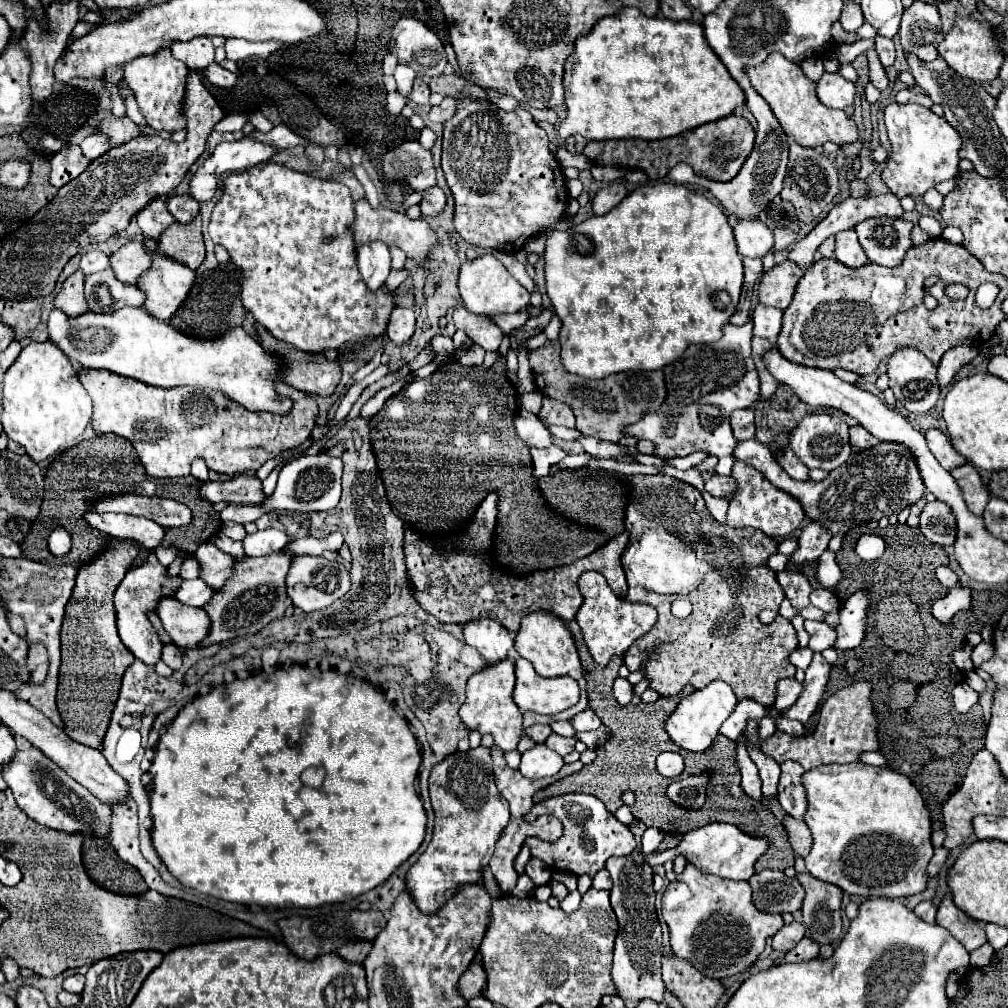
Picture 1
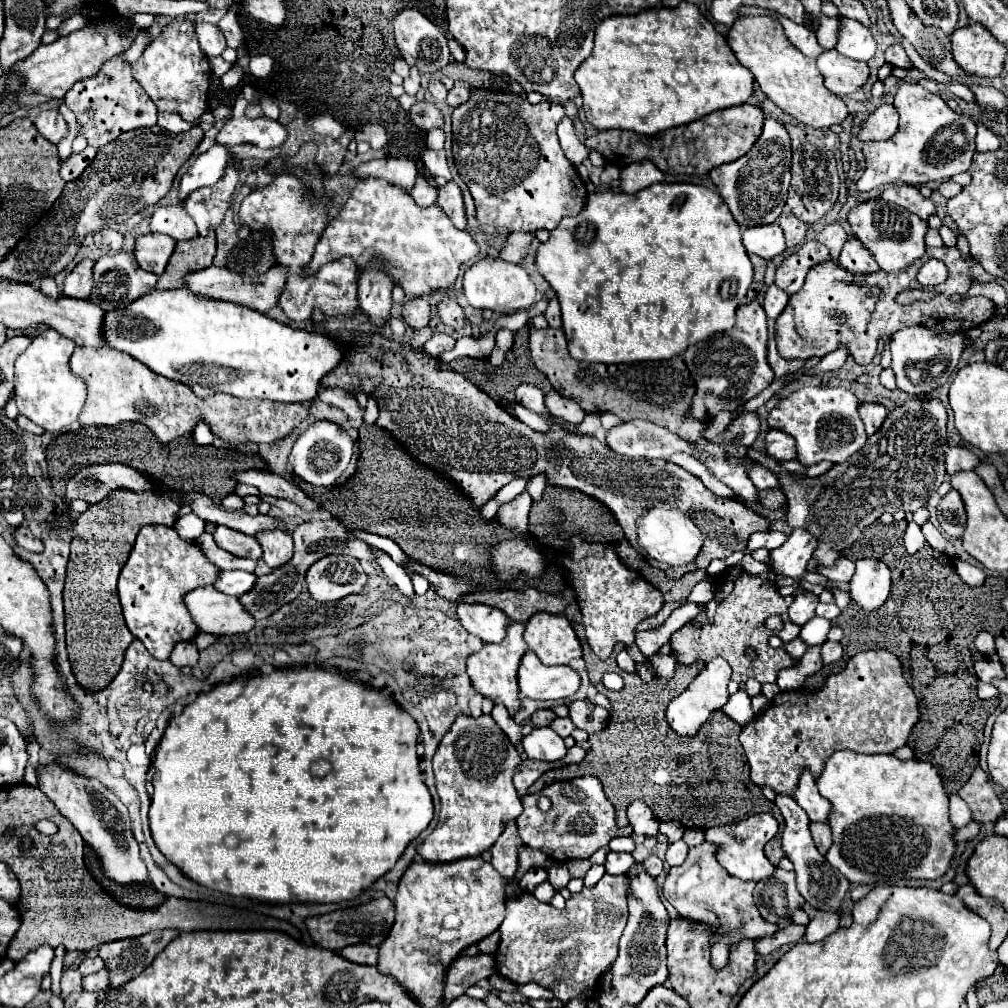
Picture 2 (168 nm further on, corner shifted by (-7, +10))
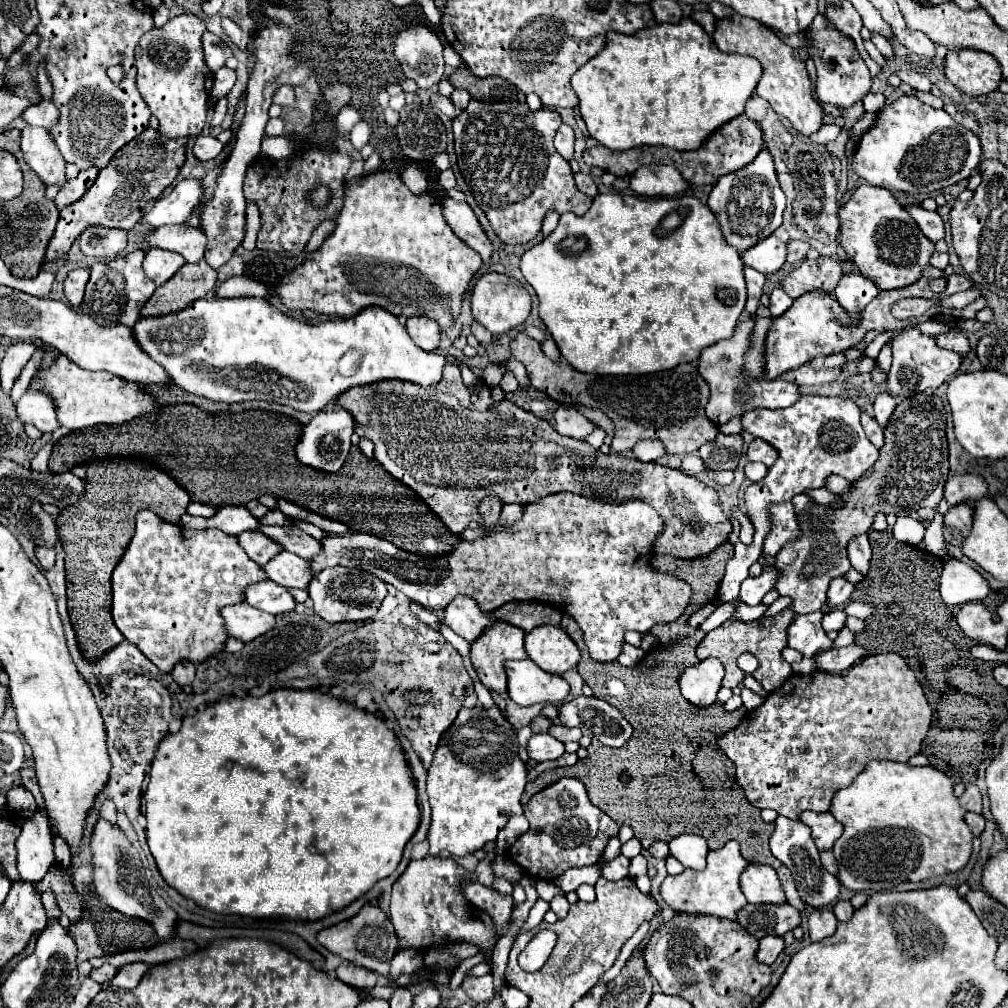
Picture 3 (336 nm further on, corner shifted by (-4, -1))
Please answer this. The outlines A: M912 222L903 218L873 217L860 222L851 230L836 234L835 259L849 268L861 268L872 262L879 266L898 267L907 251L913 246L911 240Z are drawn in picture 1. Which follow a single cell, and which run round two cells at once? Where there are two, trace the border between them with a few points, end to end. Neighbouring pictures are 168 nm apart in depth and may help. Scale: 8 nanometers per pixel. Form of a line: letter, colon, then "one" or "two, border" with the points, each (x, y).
A: two, border (853, 228), (857, 235), (858, 243), (869, 261)

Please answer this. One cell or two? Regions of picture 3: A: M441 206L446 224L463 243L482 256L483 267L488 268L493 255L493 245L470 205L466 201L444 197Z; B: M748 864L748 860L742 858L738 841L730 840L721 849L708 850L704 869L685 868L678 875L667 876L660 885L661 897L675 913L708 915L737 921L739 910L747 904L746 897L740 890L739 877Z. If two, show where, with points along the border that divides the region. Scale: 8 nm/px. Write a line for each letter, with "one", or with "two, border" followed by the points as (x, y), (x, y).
A: one
B: one

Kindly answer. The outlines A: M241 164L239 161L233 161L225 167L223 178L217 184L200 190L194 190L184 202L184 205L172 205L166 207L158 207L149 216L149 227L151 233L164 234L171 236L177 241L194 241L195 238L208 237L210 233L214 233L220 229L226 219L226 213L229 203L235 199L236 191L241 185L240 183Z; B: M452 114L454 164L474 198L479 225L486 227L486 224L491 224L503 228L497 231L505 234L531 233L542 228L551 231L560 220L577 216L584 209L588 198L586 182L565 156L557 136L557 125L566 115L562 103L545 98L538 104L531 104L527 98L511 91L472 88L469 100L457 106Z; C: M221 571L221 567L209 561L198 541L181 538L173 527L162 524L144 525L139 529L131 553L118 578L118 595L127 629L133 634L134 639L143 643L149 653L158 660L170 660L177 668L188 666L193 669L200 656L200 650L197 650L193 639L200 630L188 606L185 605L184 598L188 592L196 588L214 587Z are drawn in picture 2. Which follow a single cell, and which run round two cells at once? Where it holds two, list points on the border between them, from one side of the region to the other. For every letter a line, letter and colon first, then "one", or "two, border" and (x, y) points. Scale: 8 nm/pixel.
A: two, border (183, 205), (182, 207), (192, 219), (200, 234)
B: one
C: two, border (192, 641), (180, 641), (170, 651), (168, 659)

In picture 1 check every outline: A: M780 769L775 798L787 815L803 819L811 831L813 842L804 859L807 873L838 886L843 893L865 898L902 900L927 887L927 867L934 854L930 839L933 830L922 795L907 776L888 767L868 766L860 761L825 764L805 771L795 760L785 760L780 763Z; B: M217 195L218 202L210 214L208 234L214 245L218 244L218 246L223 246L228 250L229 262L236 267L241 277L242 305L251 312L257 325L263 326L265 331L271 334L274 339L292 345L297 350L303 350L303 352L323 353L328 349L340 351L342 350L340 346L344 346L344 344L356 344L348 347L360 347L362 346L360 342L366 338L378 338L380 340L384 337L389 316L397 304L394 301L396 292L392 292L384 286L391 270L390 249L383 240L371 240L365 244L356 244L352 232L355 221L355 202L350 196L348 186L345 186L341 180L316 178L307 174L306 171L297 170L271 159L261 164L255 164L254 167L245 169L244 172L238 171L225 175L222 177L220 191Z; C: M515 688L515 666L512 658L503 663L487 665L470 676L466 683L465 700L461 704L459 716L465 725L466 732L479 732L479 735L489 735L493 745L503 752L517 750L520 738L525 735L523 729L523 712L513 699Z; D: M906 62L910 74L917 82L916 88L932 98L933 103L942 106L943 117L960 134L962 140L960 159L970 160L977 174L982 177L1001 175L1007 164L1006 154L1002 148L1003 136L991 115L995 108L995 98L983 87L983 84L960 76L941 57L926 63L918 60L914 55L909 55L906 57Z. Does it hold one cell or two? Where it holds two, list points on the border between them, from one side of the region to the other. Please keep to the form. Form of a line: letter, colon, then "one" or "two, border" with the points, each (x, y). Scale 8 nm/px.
A: two, border (804, 770), (801, 773), (806, 800), (803, 818)
B: two, border (357, 245), (356, 264), (362, 281), (373, 290), (383, 285)
C: one
D: one

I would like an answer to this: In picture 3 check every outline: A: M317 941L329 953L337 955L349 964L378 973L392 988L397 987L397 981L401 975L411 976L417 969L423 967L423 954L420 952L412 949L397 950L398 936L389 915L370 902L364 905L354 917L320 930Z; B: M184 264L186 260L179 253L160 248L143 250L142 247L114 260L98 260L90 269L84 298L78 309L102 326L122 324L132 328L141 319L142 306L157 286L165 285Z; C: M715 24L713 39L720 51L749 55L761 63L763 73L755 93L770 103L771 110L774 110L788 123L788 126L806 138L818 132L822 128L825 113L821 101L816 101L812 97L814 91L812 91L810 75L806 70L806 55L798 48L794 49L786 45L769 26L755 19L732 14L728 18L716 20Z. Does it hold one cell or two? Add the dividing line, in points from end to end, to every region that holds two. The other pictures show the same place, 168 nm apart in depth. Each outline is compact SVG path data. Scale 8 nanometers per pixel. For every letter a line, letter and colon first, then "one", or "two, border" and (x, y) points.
A: two, border (397, 950), (389, 962), (387, 973), (382, 977)
B: two, border (145, 250), (141, 262), (142, 270), (157, 285)
C: one

